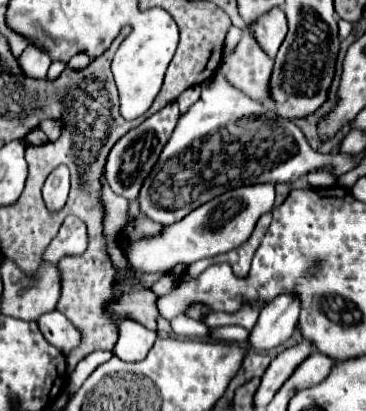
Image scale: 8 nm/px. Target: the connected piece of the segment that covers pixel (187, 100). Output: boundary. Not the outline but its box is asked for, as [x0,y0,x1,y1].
[177,85,201,115]

